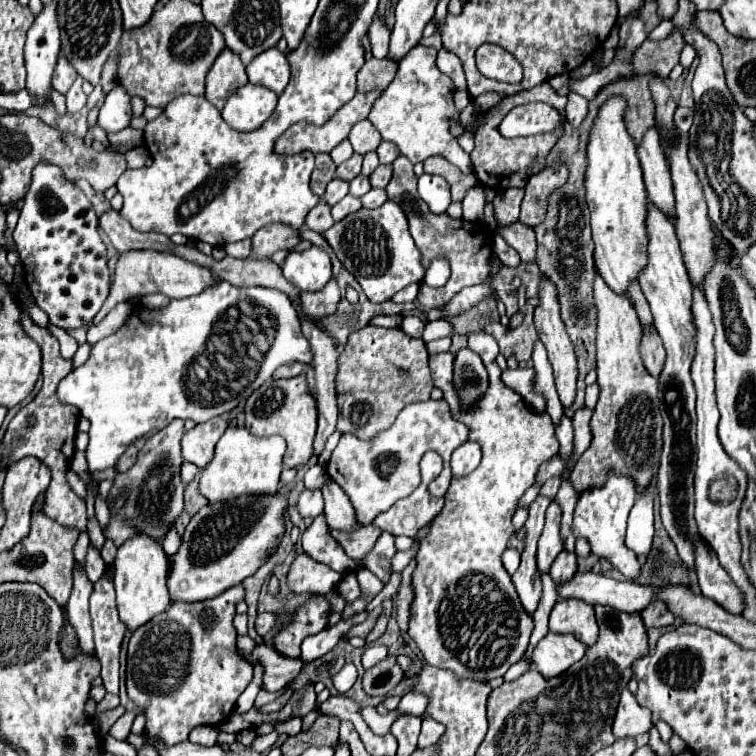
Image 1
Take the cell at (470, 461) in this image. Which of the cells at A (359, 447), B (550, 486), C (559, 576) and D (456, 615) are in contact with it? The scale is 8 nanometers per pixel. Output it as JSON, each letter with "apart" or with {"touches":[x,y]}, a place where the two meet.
{"A":{"touches":[451,456]},"B":"apart","C":"apart","D":{"touches":[479,462]}}

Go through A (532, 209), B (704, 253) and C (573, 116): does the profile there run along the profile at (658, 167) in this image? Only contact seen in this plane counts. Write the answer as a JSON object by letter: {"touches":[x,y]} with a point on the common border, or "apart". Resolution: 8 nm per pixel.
{"A":"apart","B":{"touches":[672,189]},"C":"apart"}

